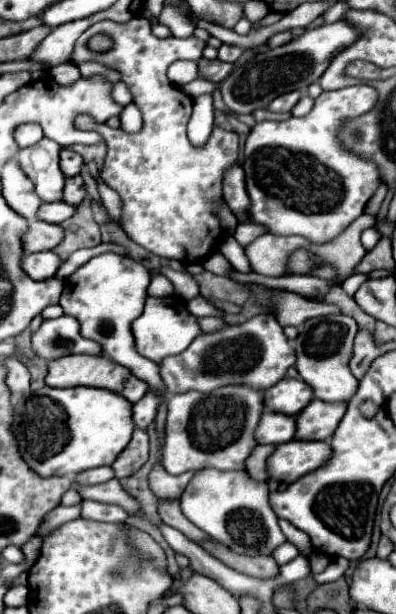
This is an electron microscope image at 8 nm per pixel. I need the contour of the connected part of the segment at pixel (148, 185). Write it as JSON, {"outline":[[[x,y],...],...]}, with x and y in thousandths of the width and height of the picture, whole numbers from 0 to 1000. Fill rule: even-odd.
{"outline":[[[351,26],[331,29],[331,36],[260,33],[235,39],[199,59],[189,81],[169,98],[189,107],[210,101],[275,107],[295,114],[306,130],[326,140],[336,166],[361,182],[361,215],[316,218],[306,212],[280,212],[265,200],[245,200],[215,186],[194,189],[189,207],[245,212],[270,235],[255,290],[306,319],[306,371],[316,381],[396,417],[437,423],[467,420],[467,427],[513,423],[523,414],[548,410],[563,375],[538,342],[543,329],[558,322],[563,280],[598,264],[598,248],[588,244],[604,235],[593,215],[545,205],[515,238],[487,238],[472,225],[472,195],[482,189],[487,163],[422,130],[422,111],[447,98],[503,98],[513,78],[518,68],[492,59],[396,62],[381,55],[376,33]],[[245,52],[265,52],[285,62],[285,81],[265,88],[220,81],[220,65]]]}

